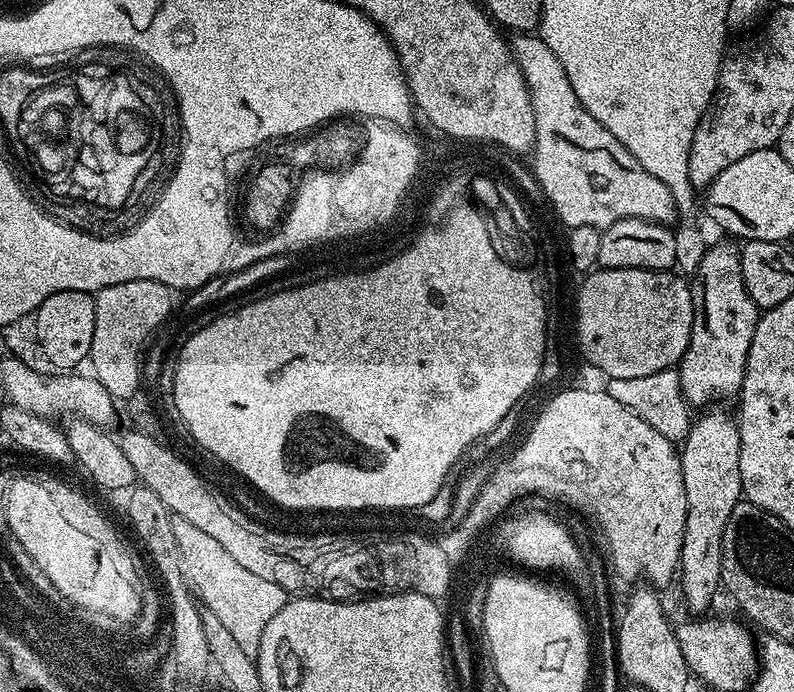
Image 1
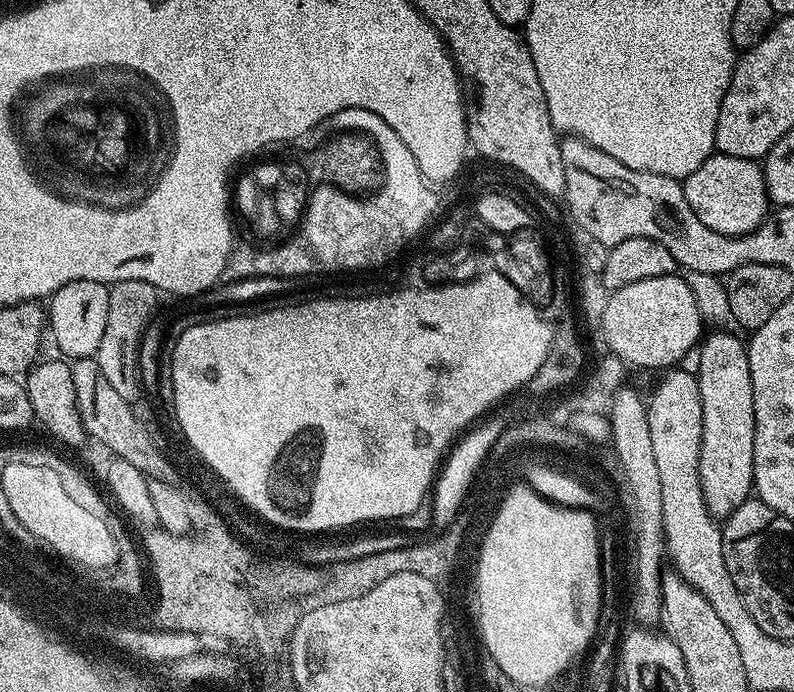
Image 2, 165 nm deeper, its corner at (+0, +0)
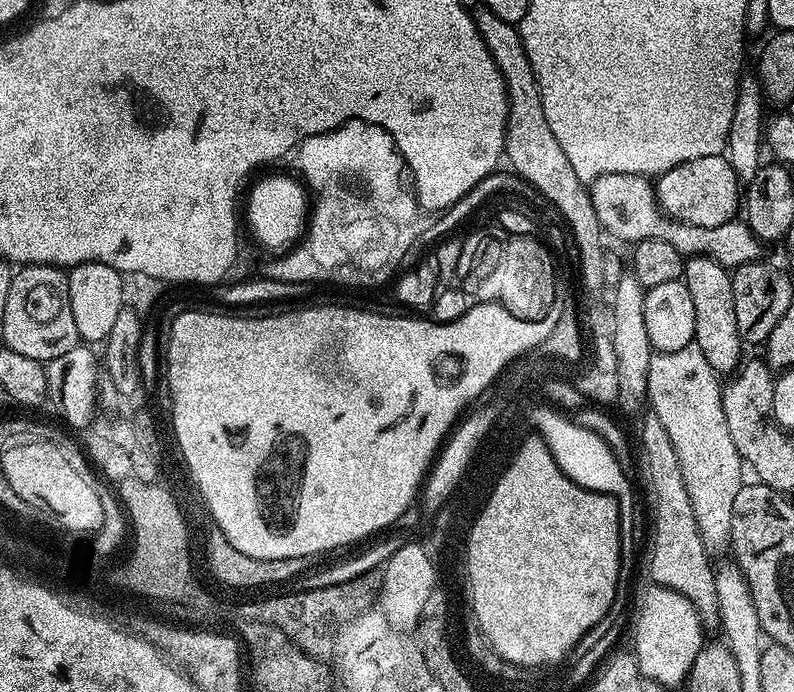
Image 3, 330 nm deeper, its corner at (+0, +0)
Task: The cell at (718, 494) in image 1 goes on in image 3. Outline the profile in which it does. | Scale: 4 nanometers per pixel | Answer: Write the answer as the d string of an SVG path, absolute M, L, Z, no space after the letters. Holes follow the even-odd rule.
M689 256L684 262L682 277L690 299L694 301L694 343L706 354L706 362L718 374L731 374L740 367L742 341L738 334L738 321L734 318L734 286L732 272L705 256Z

